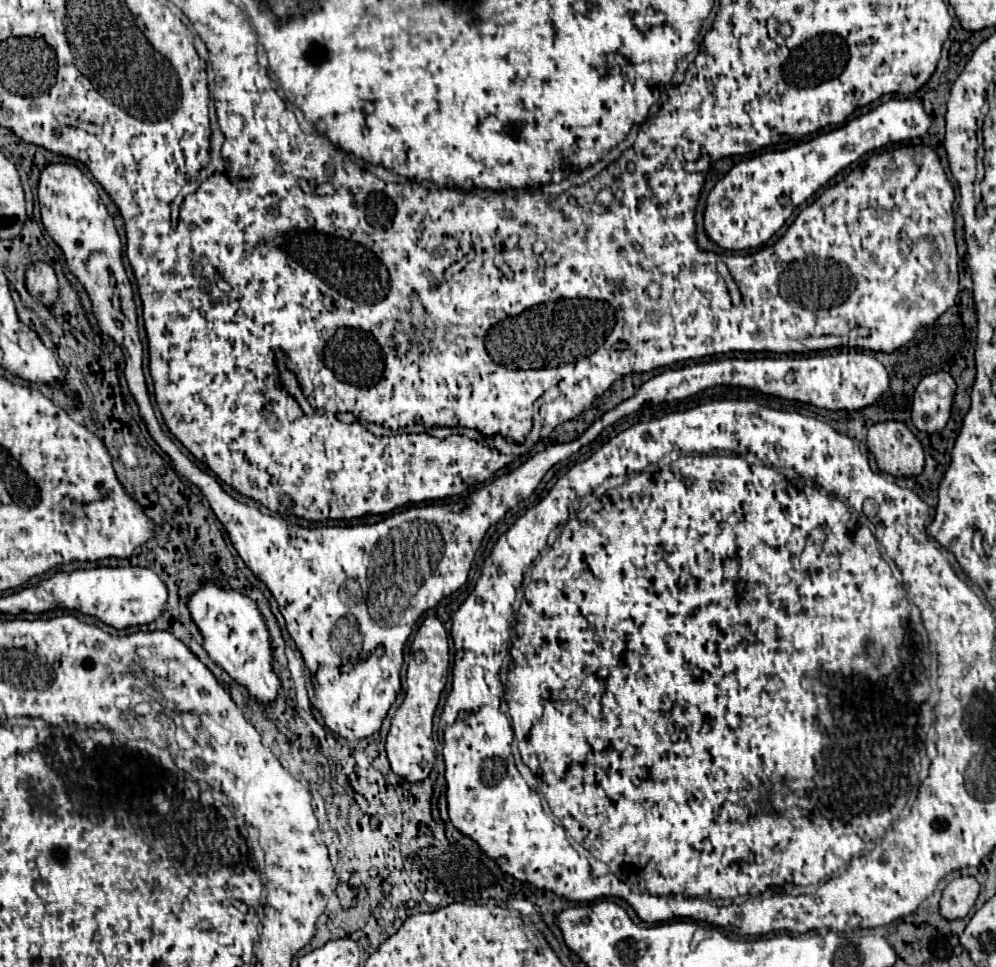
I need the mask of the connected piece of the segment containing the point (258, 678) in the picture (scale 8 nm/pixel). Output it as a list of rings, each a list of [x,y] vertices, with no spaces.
[[[206,581],[188,597],[188,609],[192,623],[202,633],[204,649],[210,659],[216,661],[238,685],[246,687],[258,703],[272,703],[278,697],[280,679],[274,673],[272,637],[258,603],[236,589],[218,587],[214,581]]]

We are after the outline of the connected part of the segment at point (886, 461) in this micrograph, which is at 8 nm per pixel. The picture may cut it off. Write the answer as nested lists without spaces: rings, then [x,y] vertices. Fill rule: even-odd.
[[[900,421],[876,423],[868,429],[868,449],[878,469],[894,477],[920,475],[924,467],[924,449],[914,433]]]

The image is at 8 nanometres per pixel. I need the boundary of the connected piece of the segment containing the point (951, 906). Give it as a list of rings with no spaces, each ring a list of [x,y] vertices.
[[[956,877],[946,885],[940,899],[940,915],[948,921],[964,919],[978,897],[980,885],[974,877]]]

